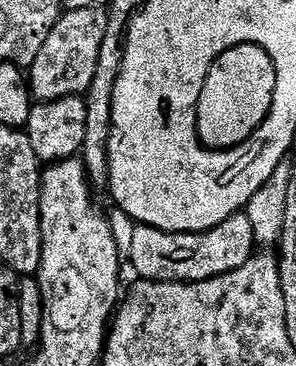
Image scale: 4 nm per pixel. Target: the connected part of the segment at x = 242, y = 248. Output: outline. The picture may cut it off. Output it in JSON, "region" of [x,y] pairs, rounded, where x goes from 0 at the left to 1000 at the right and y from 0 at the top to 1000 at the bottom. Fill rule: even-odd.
{"region":[[[831,585],[764,596],[736,617],[693,634],[551,634],[530,623],[449,620],[446,648],[426,667],[426,699],[446,708],[446,732],[473,765],[551,765],[588,776],[652,776],[672,765],[706,765],[831,716],[868,686],[858,623]]]}

